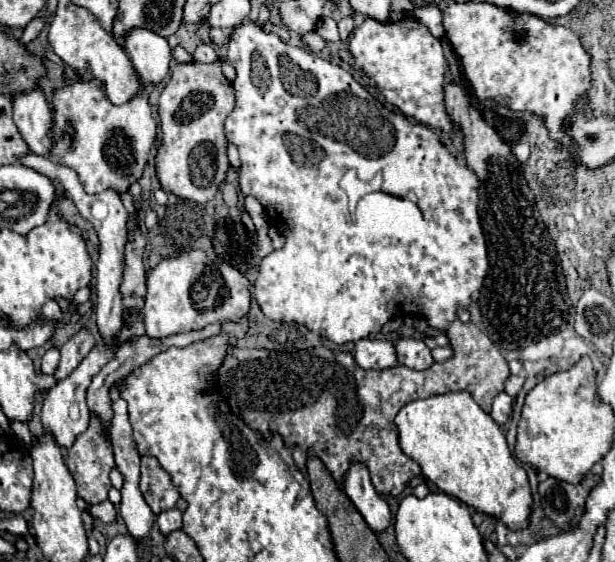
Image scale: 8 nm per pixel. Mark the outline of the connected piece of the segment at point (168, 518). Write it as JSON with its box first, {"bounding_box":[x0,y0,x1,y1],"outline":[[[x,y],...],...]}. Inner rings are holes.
{"bounding_box":[157,507,181,535],"outline":[[[173,507],[173,509],[167,509],[167,511],[159,513],[157,515],[157,523],[159,523],[161,533],[169,535],[171,531],[181,529],[181,511],[177,507]]]}

